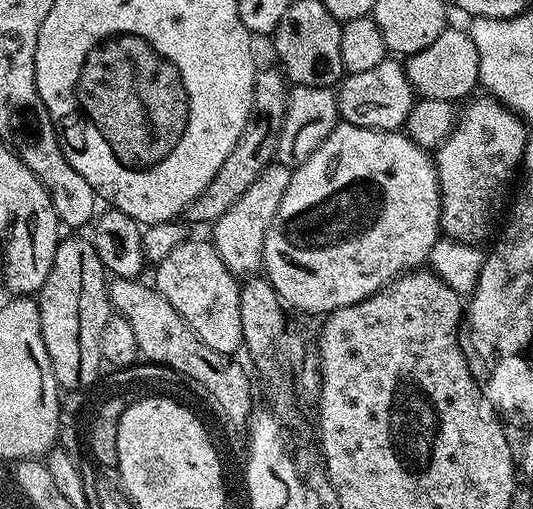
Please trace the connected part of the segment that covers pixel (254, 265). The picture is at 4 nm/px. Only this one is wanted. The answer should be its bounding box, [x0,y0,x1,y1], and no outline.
[213,163,293,279]

